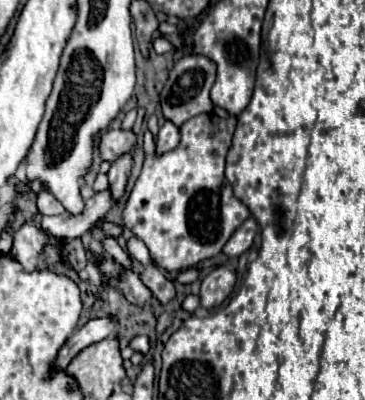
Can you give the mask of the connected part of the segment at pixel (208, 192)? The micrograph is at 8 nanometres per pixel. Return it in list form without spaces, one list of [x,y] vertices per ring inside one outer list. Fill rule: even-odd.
[[[200,113],[198,117],[192,117],[190,121],[186,121],[186,125],[180,127],[182,131],[182,141],[176,149],[158,155],[155,151],[154,138],[144,141],[144,167],[142,173],[128,197],[128,203],[124,207],[124,225],[146,243],[152,261],[166,269],[166,271],[184,271],[190,269],[194,265],[198,265],[200,261],[214,257],[222,251],[222,247],[226,245],[226,241],[232,237],[232,233],[242,225],[242,221],[246,221],[250,217],[248,207],[238,201],[232,193],[230,183],[224,177],[224,161],[226,161],[226,153],[230,149],[230,141],[234,135],[234,127],[236,127],[236,119],[228,117],[222,119],[214,113]],[[204,195],[204,205],[208,207],[208,211],[216,211],[214,215],[214,245],[212,243],[204,243],[204,233],[200,231],[200,221],[196,221],[196,211],[198,211],[198,203],[196,197]]]

